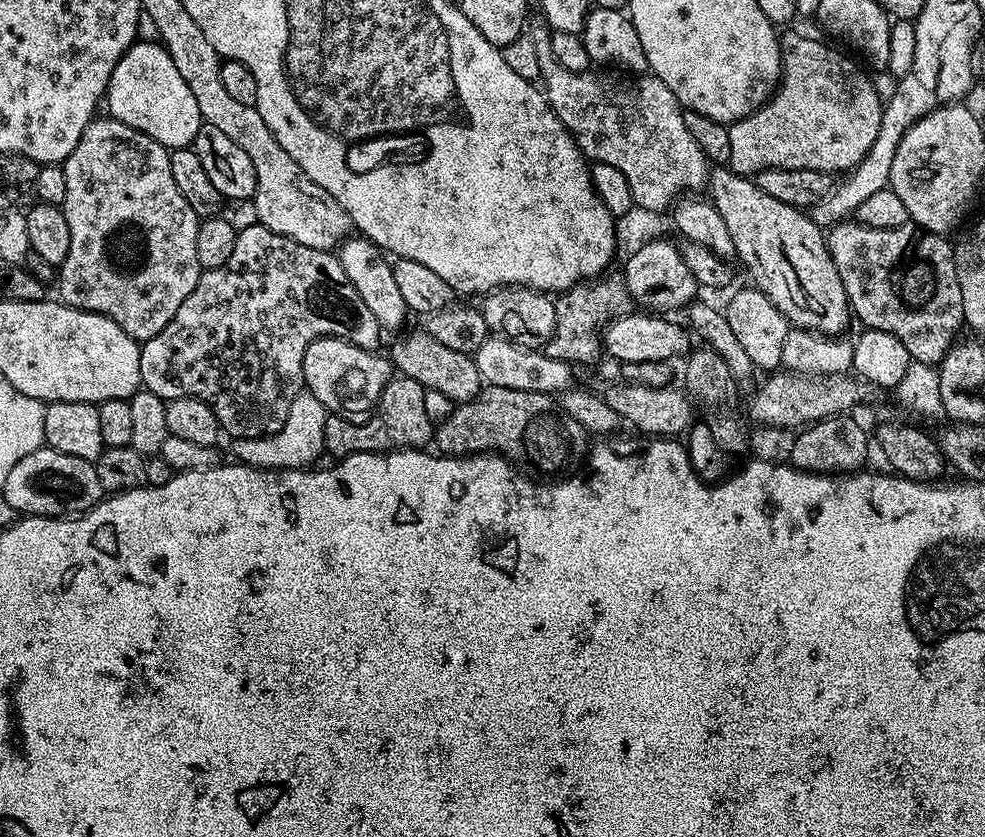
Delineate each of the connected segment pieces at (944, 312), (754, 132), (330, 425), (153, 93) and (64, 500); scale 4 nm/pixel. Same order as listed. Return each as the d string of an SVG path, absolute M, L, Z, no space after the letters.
M841 222L831 225L827 229L826 239L828 241L828 253L832 255L834 266L838 270L838 278L842 280L842 286L848 295L848 306L853 317L856 316L864 323L865 329L873 328L874 330L882 330L883 332L892 332L894 338L898 338L898 342L902 342L902 346L906 346L909 357L917 364L939 365L944 356L950 351L953 344L958 339L956 331L962 328L964 324L964 311L962 310L962 286L958 286L958 270L956 269L956 253L951 243L947 244L943 235L936 235L932 232L926 232L922 228L916 227L915 224L909 222L900 228L891 228L890 230L882 230L881 228L871 228L865 224L857 224L855 222Z
M788 30L779 37L780 82L768 101L746 118L728 125L730 134L730 158L727 167L740 176L755 177L767 168L793 168L818 170L844 174L856 167L866 155L874 138L878 138L878 126L882 122L882 101L875 92L869 73L864 73L851 55L843 56L839 47L823 44L812 34Z
M401 374L393 375L392 379L388 381L388 384L382 390L382 394L380 395L380 400L376 404L375 408L372 409L370 415L367 417L368 420L365 424L356 424L360 422L353 422L351 419L345 418L340 414L332 414L329 415L328 421L326 422L326 430L324 431L324 451L327 455L332 458L343 458L349 456L350 454L354 454L355 452L390 452L393 450L399 450L402 448L418 448L423 449L425 446L431 445L433 443L433 431L434 431L434 421L431 420L430 417L426 414L426 398L424 397L425 389L418 382L414 380L412 377L403 376Z
M140 40L131 44L114 66L106 93L107 115L158 142L169 150L192 145L201 126L198 102L174 67L174 58L163 44Z
M41 446L26 458L14 462L14 470L2 485L6 502L18 514L24 516L62 516L88 511L105 495L102 482L98 482L95 463L91 460L74 458L74 454L62 454L58 450Z

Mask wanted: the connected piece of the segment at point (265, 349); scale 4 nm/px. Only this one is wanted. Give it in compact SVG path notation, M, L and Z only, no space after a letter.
M257 222L237 231L234 251L230 253L228 263L223 268L209 268L201 271L200 280L194 286L194 290L186 294L186 302L178 306L174 318L170 318L170 322L166 322L164 329L154 334L154 338L140 344L140 382L147 391L158 394L158 398L165 402L177 400L183 396L193 396L206 402L210 410L214 410L221 429L227 435L229 432L229 437L241 440L242 438L269 436L282 428L282 422L286 422L286 414L290 414L290 406L294 398L304 388L304 355L310 342L314 342L320 336L339 336L341 340L349 340L359 348L376 350L381 347L380 335L382 335L382 329L378 318L374 318L370 306L362 302L362 294L358 294L350 278L346 278L346 270L342 270L339 255L314 250L310 246L302 246L282 234L274 234L265 224Z

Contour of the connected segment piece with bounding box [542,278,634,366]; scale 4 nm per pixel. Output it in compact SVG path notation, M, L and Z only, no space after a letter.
M596 278L591 282L579 282L573 288L555 297L554 334L542 351L552 359L567 361L571 365L588 364L602 352L602 329L609 320L631 313L634 305L627 288L619 279Z

